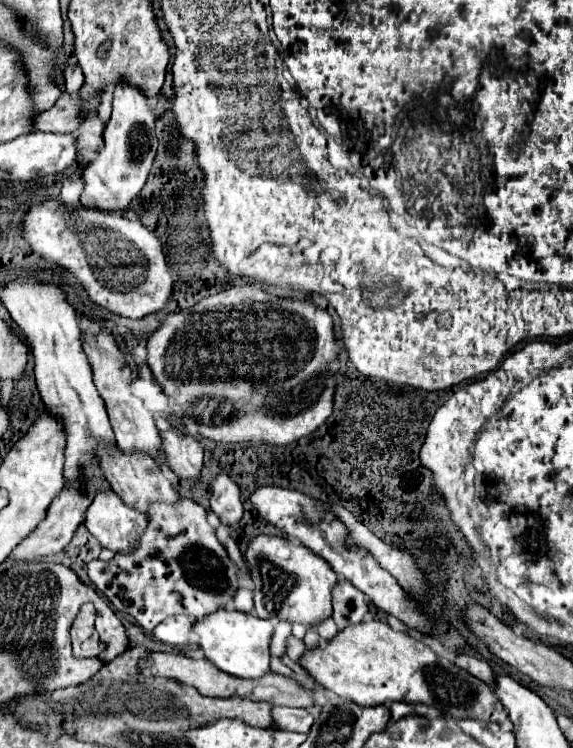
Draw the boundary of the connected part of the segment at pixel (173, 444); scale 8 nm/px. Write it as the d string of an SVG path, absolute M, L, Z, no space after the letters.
M173 430L161 432L161 448L165 448L165 464L179 476L199 480L199 472L203 466L203 446L193 436L179 436Z

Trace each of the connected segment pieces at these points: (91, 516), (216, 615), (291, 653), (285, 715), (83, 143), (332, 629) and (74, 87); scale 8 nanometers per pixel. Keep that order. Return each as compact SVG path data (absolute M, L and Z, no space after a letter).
M113 490L99 492L85 514L87 530L103 548L131 552L147 526L147 516L125 504Z
M223 610L213 612L193 624L193 632L199 636L199 646L205 652L205 658L213 662L219 670L227 674L235 674L239 678L261 678L269 672L269 640L273 634L273 622L259 618L255 614Z
M289 636L289 640L287 640L287 656L293 662L299 662L299 658L303 656L303 652L305 652L305 644L301 640L297 640L295 636Z
M287 706L273 708L273 720L275 720L277 728L289 730L289 732L309 732L309 728L315 722L315 718L309 710L305 710L305 708L287 708Z
M91 114L79 128L77 128L77 144L79 144L79 150L83 148L89 148L93 152L97 152L103 144L103 130L105 130L105 122L97 116L97 114Z
M329 618L329 620L325 620L325 622L321 622L321 624L317 626L317 630L319 630L319 636L321 636L321 640L323 640L323 642L331 640L331 638L337 634L337 626L333 624L333 620L331 620L331 618Z
M77 64L67 66L63 76L65 76L65 88L69 90L69 94L77 94L81 90L81 86L83 86L83 72L81 72L81 68Z

